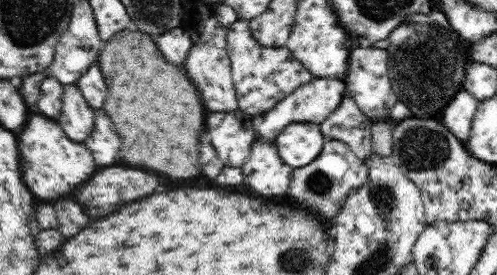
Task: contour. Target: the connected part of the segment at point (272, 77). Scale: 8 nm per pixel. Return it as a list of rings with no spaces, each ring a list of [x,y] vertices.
[[[237,20],[227,29],[228,55],[232,64],[232,79],[237,92],[240,112],[251,118],[267,113],[287,94],[310,83],[314,78],[311,73],[292,57],[289,49],[264,47],[252,36],[246,20]]]

